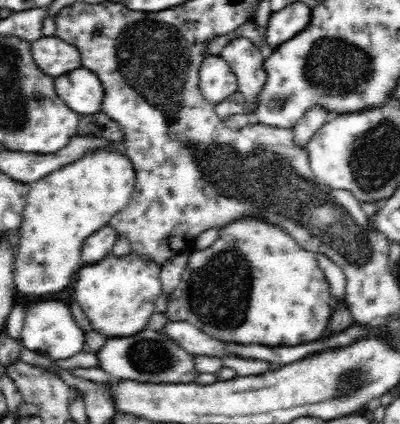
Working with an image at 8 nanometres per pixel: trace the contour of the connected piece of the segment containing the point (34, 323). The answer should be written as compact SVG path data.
M39 300L30 305L21 330L21 339L26 348L44 354L51 360L70 358L82 352L82 346L86 344L84 336L87 332L76 323L69 305L60 300L46 300L46 302Z

